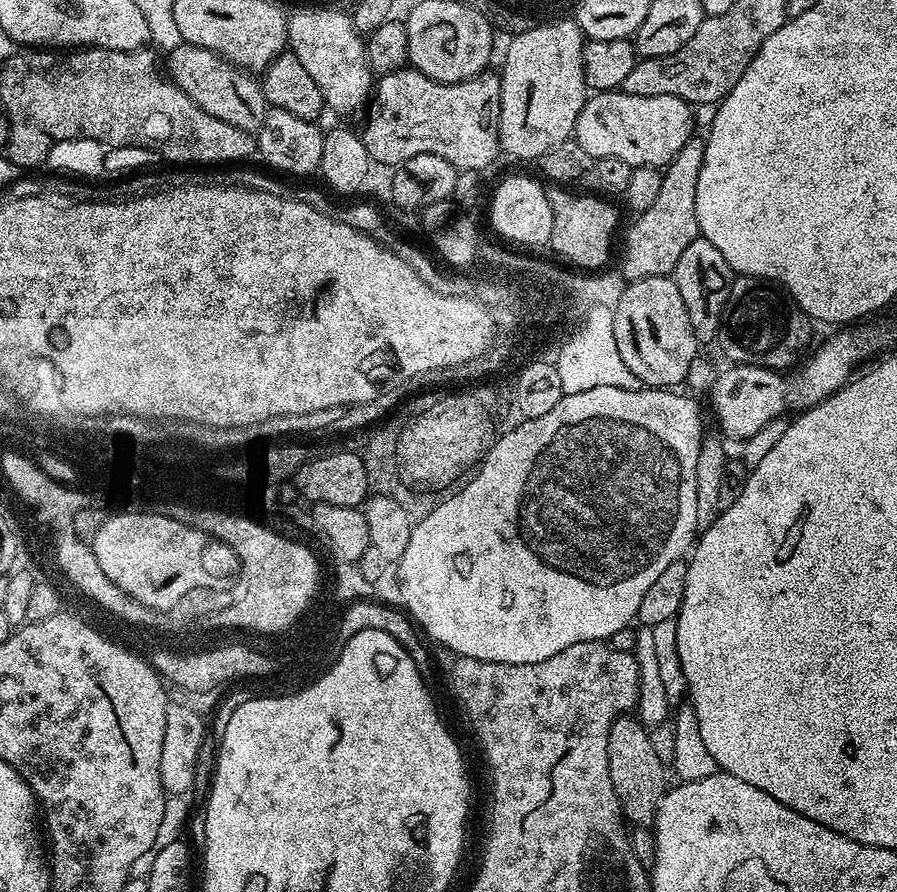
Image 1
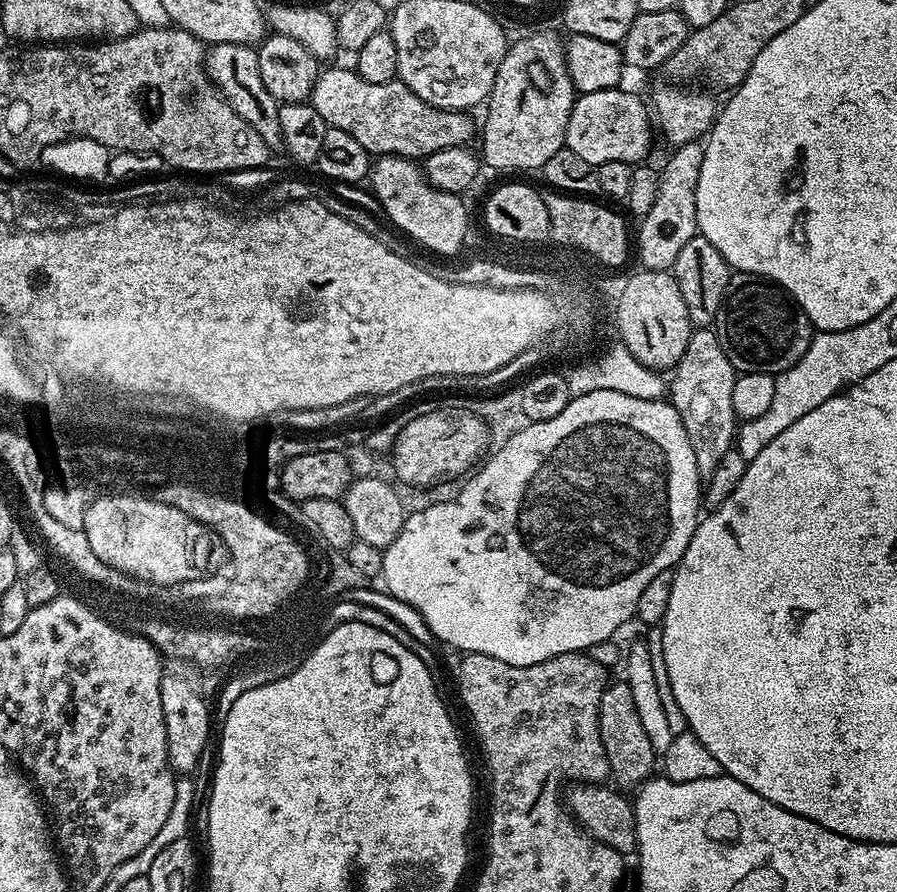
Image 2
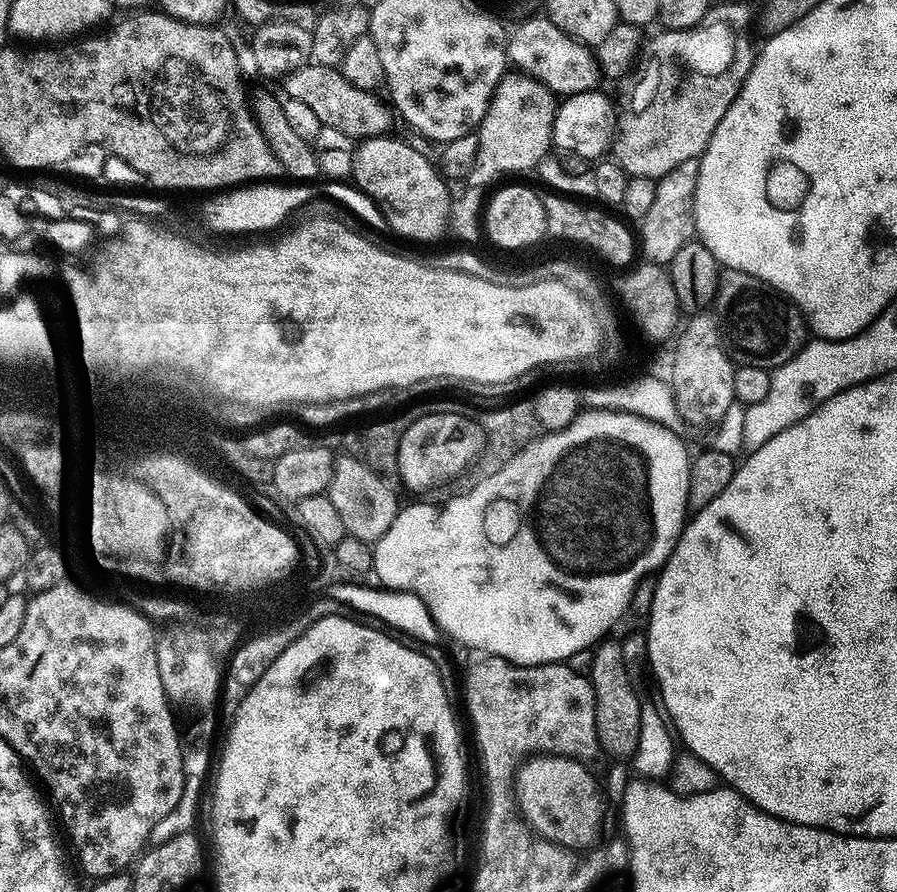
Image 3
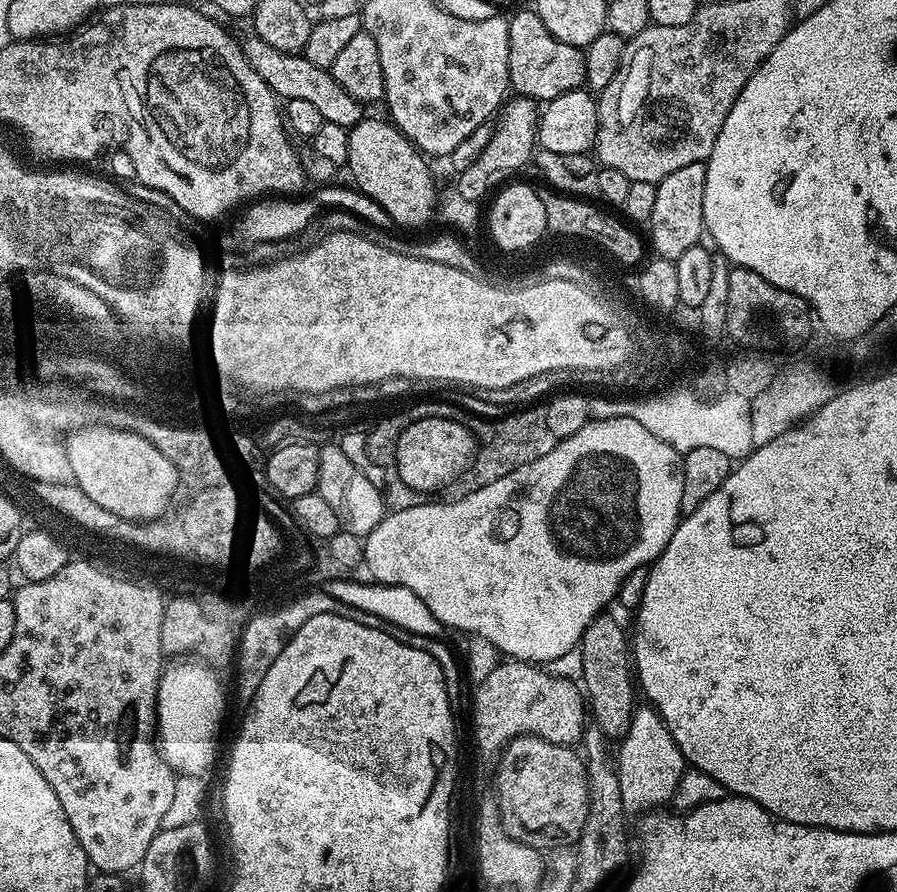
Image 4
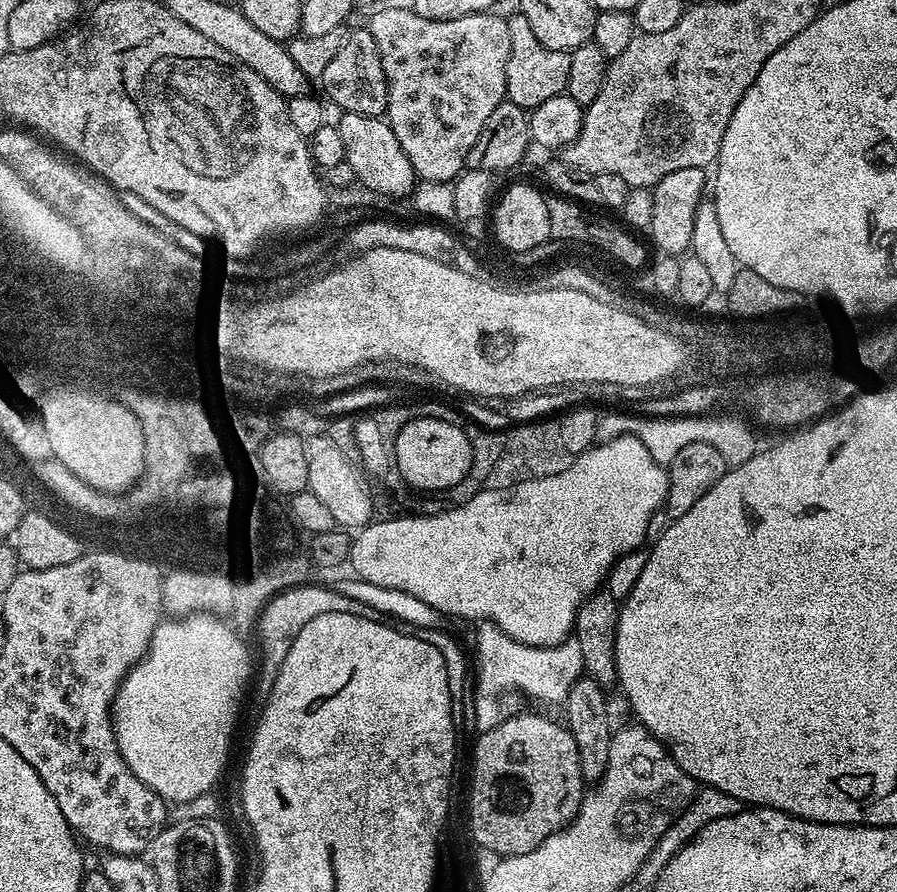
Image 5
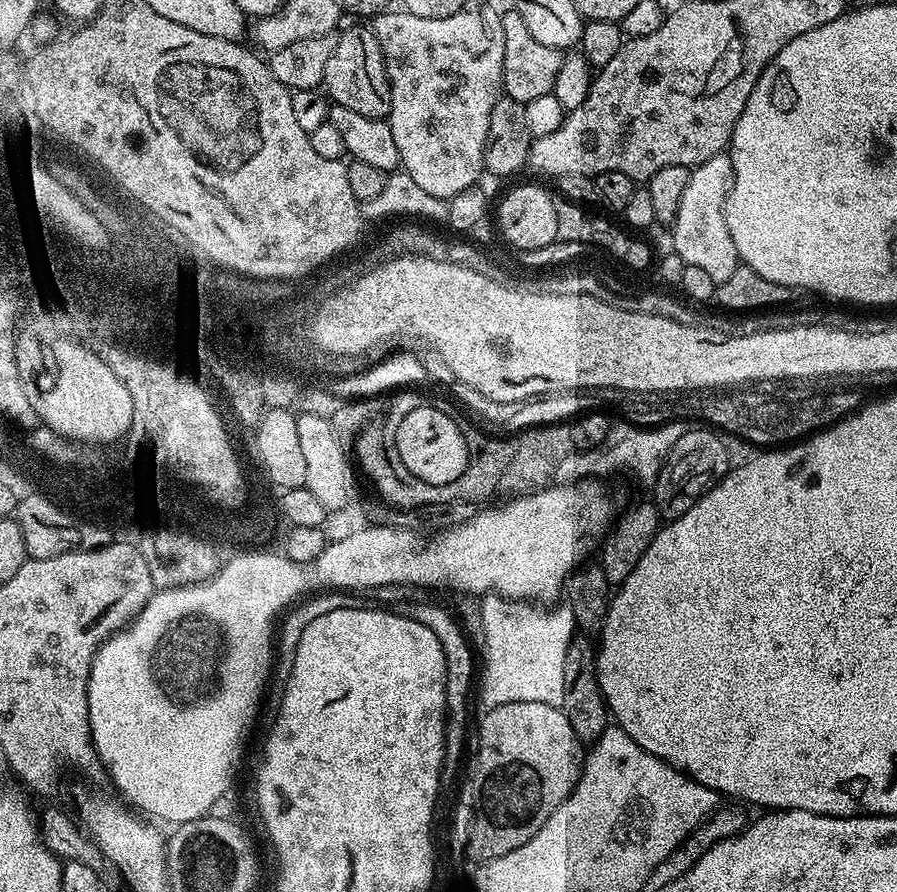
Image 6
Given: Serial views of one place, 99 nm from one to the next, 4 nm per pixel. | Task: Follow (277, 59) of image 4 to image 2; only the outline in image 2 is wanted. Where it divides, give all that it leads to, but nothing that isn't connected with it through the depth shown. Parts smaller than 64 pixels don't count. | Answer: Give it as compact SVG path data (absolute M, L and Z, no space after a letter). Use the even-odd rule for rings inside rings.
M325 67L320 73L320 77L316 80L316 85L312 91L310 97L310 102L314 106L314 110L318 110L318 114L322 114L322 118L330 128L337 128L338 130L346 130L346 134L350 134L354 137L357 142L366 149L369 154L373 157L377 156L400 156L406 157L408 159L423 160L425 157L429 156L432 153L437 153L440 149L449 149L450 146L469 143L469 140L473 134L475 137L476 128L474 132L474 122L470 118L471 115L465 112L454 112L454 111L444 111L441 108L431 107L429 104L426 104L422 101L418 95L414 94L405 83L400 81L398 78L391 80L388 83L378 83L378 82L366 82L363 78L360 77L355 70L351 67L348 68L328 68Z

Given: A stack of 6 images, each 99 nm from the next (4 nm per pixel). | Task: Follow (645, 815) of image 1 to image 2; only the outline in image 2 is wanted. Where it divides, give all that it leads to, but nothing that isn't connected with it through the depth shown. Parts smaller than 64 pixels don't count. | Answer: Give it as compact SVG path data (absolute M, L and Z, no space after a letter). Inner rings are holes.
M613 681L604 689L602 702L599 703L599 737L606 750L609 775L617 787L624 790L629 790L632 786L636 788L653 775L656 753L643 729L627 681Z

